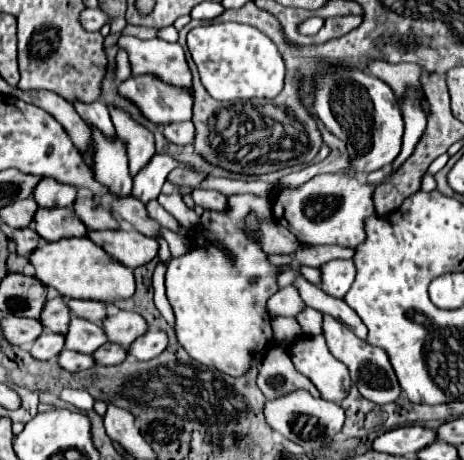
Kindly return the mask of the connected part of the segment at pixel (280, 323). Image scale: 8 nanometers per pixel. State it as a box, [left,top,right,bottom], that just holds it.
[271,318,303,342]

